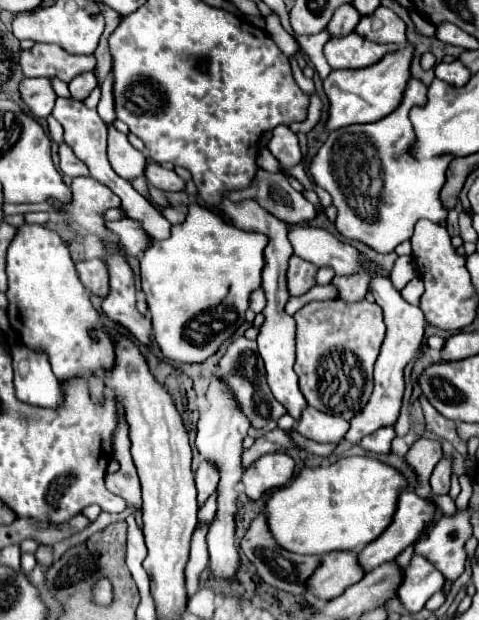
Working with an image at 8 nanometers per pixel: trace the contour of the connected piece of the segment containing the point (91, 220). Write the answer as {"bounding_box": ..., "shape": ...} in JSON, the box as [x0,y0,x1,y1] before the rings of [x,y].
{"bounding_box":[59,177,119,241],"shape":[[[75,177],[71,191],[73,203],[69,207],[59,207],[69,215],[69,219],[83,227],[83,231],[77,235],[97,235],[101,241],[111,241],[111,233],[103,227],[103,211],[109,207],[119,207],[119,197],[93,177]]]}

